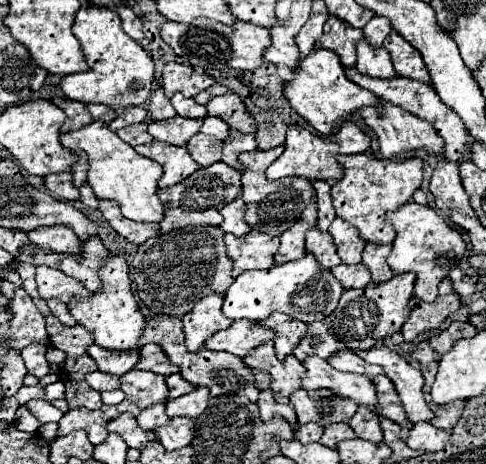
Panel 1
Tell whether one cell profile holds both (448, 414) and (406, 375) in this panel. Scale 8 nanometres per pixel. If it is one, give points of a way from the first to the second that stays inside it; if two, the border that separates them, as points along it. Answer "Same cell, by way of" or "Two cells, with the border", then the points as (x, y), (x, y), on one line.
Two cells, with the border (425, 391), (424, 398), (426, 399), (428, 406), (431, 408), (431, 411), (433, 411), (434, 413), (434, 417), (431, 419), (431, 422)

